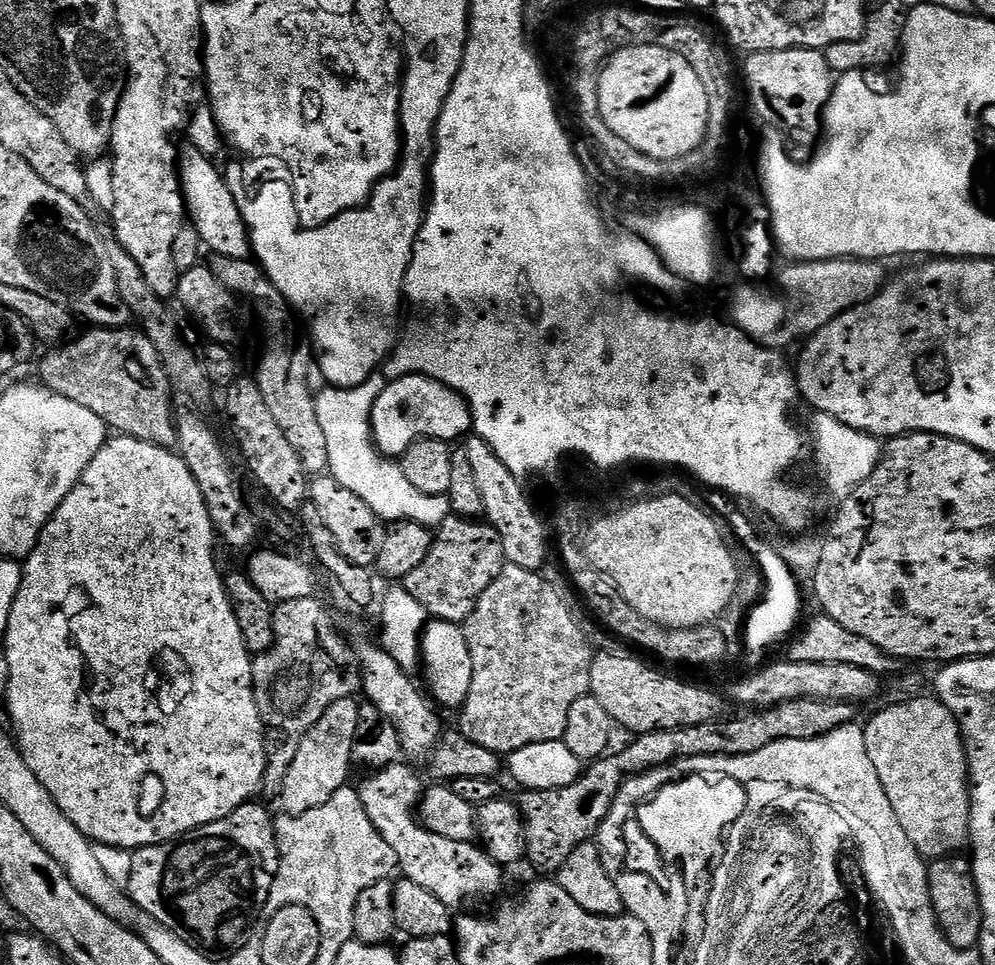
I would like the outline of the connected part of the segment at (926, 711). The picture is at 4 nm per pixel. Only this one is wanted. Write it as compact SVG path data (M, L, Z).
M929 696L884 706L868 728L866 724L863 734L866 754L874 762L906 838L914 842L921 856L939 858L963 853L969 847L972 798L960 723L939 698Z

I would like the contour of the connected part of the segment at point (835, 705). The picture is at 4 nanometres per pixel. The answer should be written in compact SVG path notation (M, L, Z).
M798 698L790 702L782 702L776 708L757 708L755 710L740 710L737 716L712 720L708 724L699 724L678 730L658 730L657 732L641 732L635 737L633 744L625 746L621 752L613 751L605 754L599 760L591 761L586 771L570 786L562 786L554 790L541 792L521 791L518 799L520 815L524 818L524 850L527 863L541 868L541 873L556 874L560 867L570 858L570 854L580 844L589 843L596 836L600 823L610 814L612 803L620 787L628 777L650 771L652 768L670 765L672 761L686 756L741 756L754 754L766 746L779 740L813 740L822 738L826 734L837 731L842 726L853 723L856 717L855 703L843 700L830 702L829 700L815 700L814 698Z

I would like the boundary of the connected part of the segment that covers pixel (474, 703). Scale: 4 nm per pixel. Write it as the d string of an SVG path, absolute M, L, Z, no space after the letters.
M508 564L498 578L486 586L470 618L462 625L474 678L464 707L458 712L458 730L470 738L470 742L478 742L478 746L486 746L486 750L497 754L517 752L538 742L563 740L570 706L592 690L590 666L594 648L588 645L579 622L572 617L559 590L542 577L540 572Z

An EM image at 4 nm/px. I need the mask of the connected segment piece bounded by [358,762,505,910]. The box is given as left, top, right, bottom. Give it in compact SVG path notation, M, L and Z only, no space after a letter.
M397 762L365 775L368 777L358 784L362 806L374 830L378 830L378 834L386 838L390 850L394 850L396 863L403 879L418 882L422 890L430 890L430 894L434 894L434 898L442 901L449 910L456 910L459 904L464 904L467 900L480 900L483 896L494 896L502 891L505 869L495 864L483 847L472 842L450 842L450 838L442 838L442 834L434 834L420 823L416 811L422 795L422 783L420 784L419 774L411 767L415 768L411 763Z

